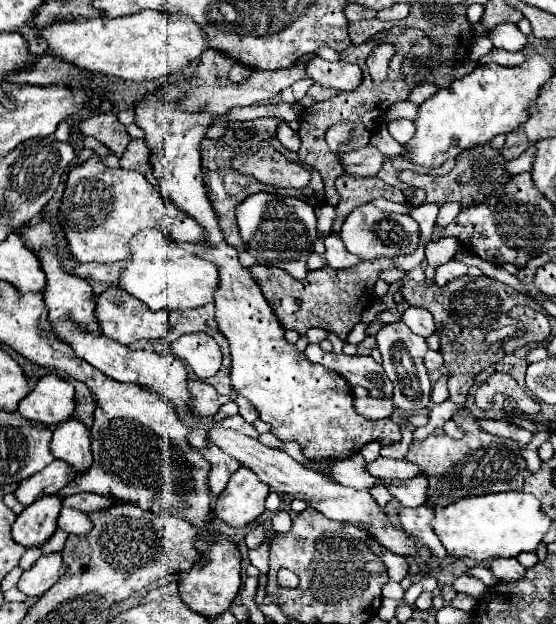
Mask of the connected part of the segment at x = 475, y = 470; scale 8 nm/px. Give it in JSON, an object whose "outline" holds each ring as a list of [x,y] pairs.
{"outline":[[[462,406],[454,414],[454,422],[464,432],[460,440],[454,440],[450,436],[428,436],[424,440],[414,440],[410,444],[410,450],[406,452],[406,460],[414,462],[420,468],[420,474],[428,476],[426,506],[436,510],[446,508],[448,504],[466,496],[522,490],[526,476],[526,460],[522,456],[520,442],[484,432],[476,416],[472,416],[466,406]]]}

